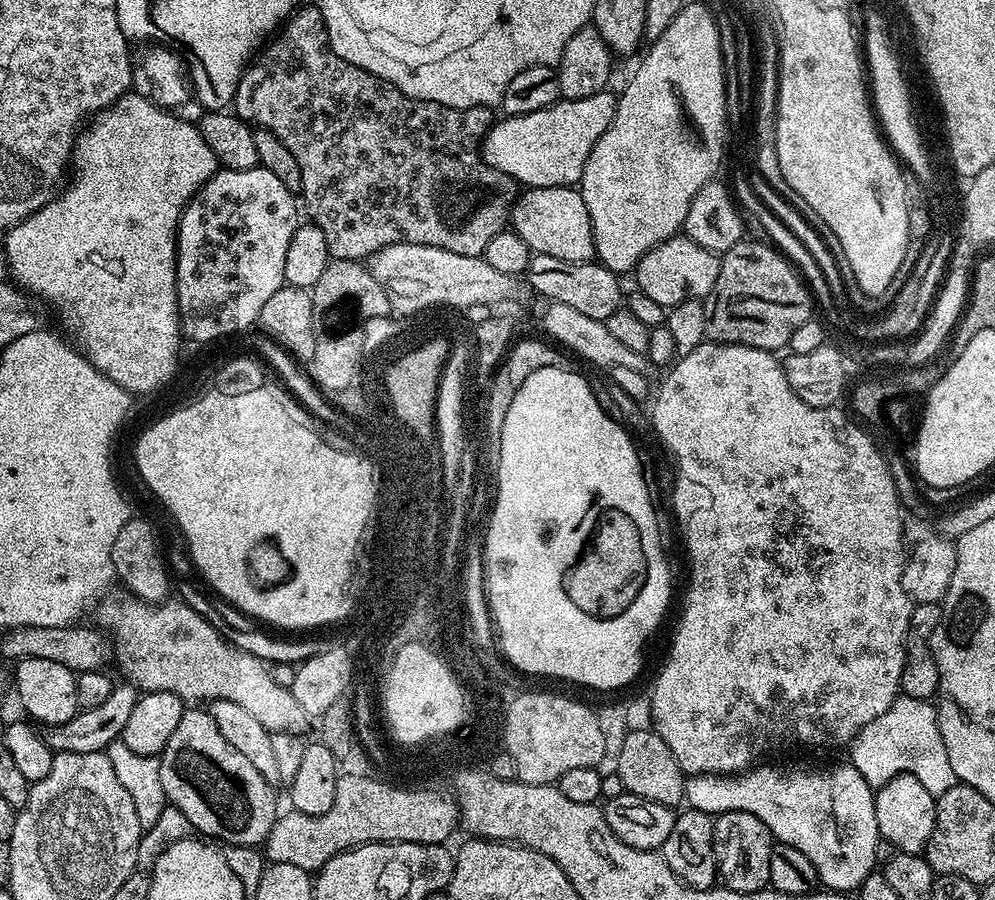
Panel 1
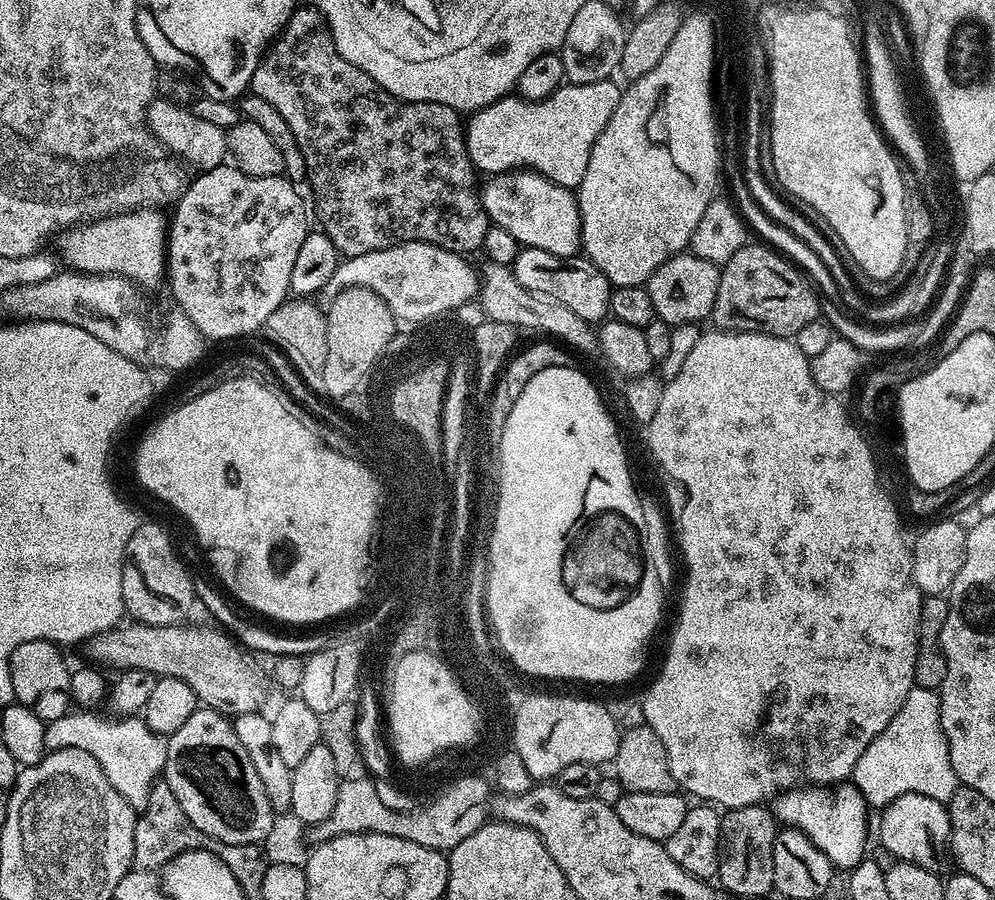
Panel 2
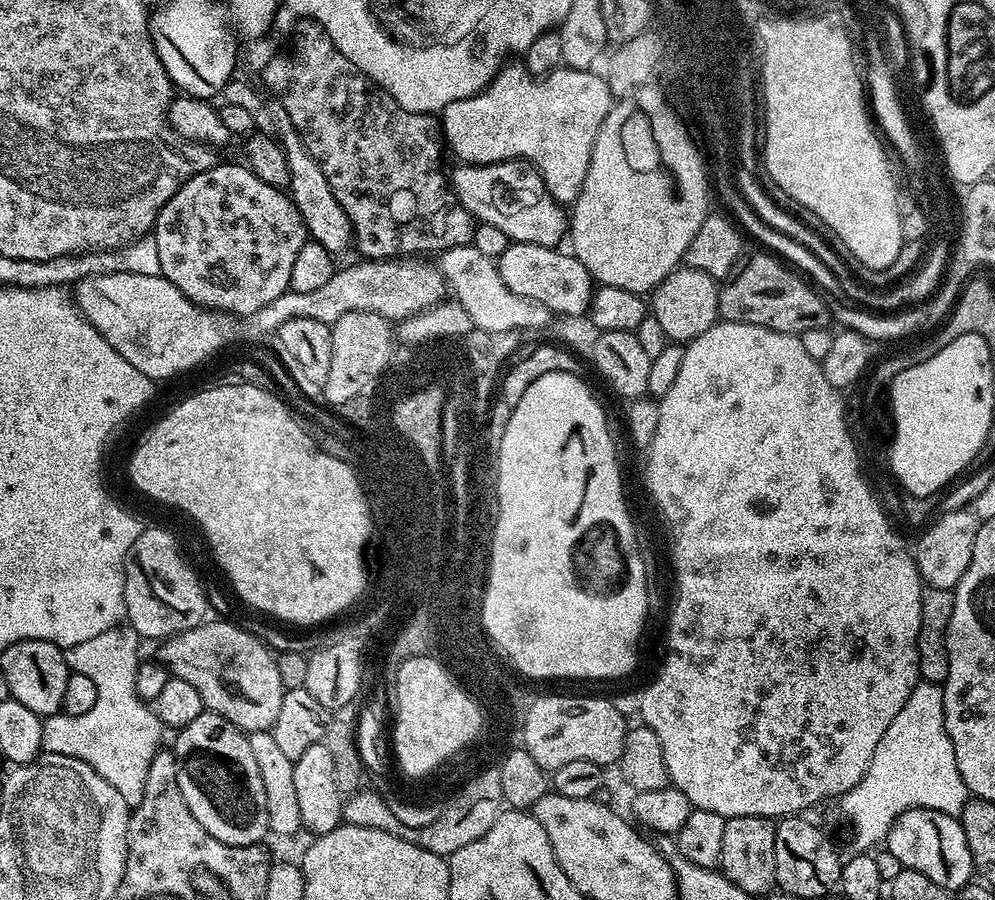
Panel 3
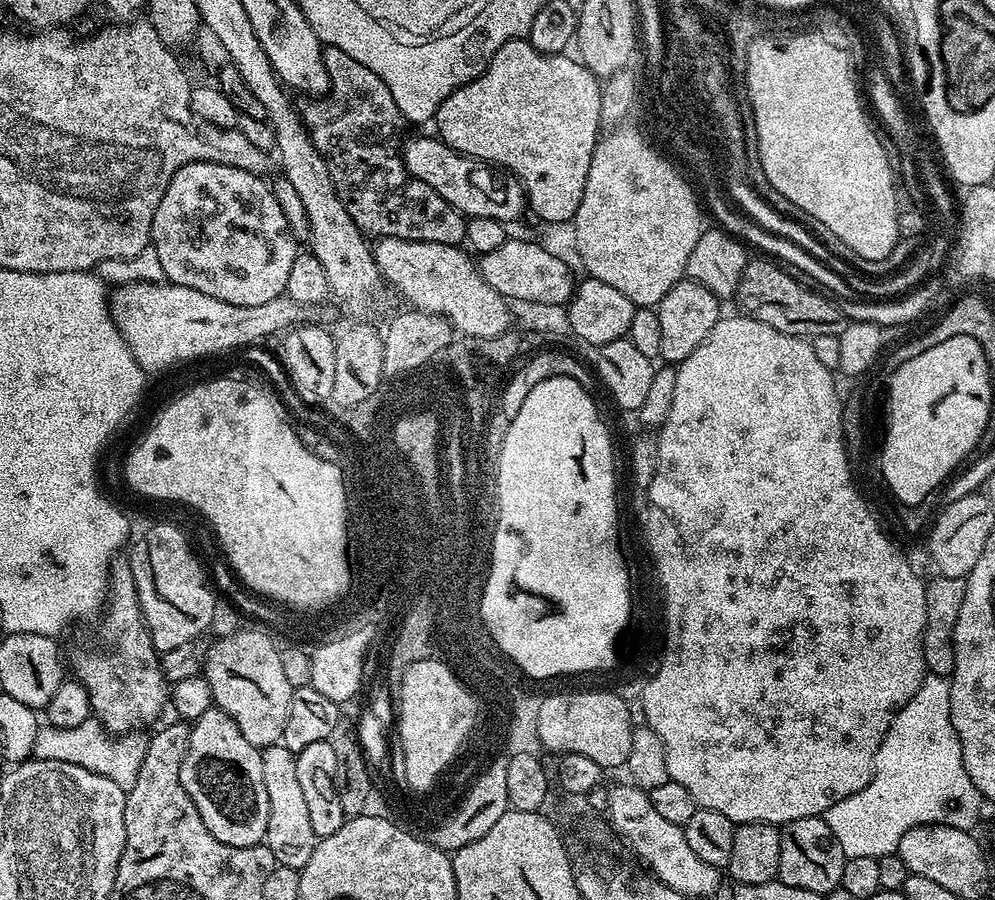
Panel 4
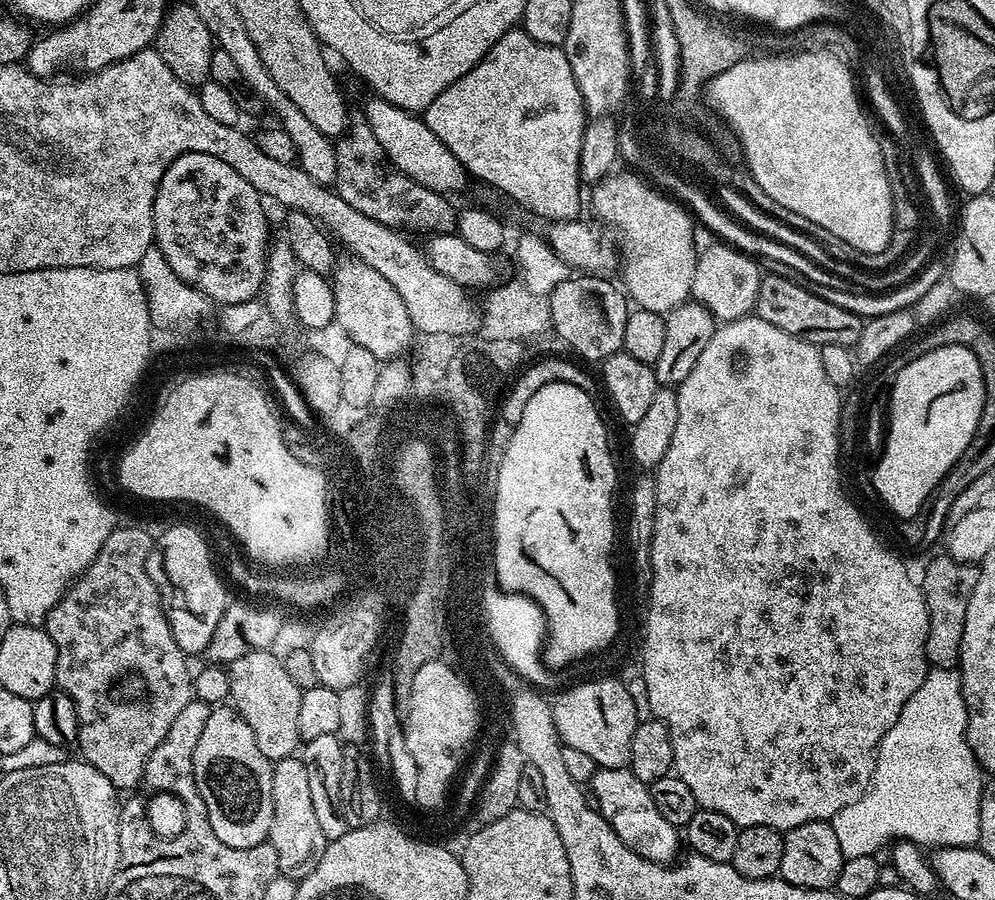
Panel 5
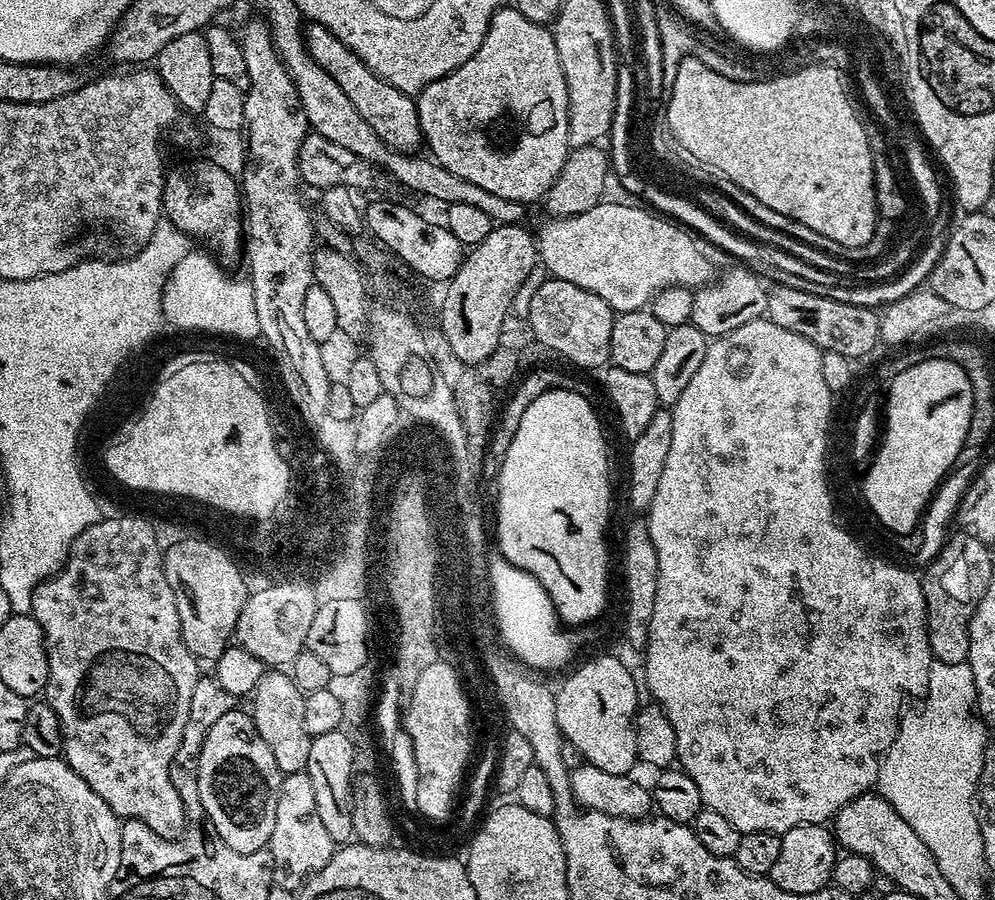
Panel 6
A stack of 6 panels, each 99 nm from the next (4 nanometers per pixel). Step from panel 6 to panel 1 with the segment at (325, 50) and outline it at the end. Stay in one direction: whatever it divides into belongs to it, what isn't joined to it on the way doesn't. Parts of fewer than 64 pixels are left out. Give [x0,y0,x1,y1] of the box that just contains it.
[510,186,596,262]

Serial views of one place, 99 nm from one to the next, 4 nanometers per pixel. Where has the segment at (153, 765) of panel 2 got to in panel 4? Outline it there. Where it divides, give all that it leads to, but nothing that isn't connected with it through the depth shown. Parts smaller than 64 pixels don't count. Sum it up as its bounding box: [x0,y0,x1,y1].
[32,718,148,790]

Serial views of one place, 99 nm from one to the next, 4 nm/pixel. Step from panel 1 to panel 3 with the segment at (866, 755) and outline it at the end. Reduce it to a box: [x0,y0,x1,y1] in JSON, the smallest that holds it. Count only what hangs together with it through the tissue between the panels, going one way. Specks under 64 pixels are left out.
[838,682,970,850]

